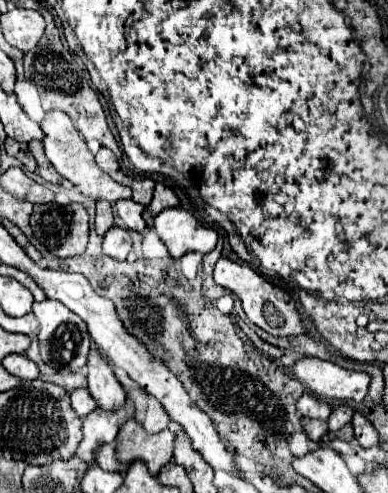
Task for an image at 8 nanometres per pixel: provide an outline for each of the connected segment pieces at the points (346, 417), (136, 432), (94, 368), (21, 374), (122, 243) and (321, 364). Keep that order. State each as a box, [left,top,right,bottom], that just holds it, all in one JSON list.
[[327,405,353,431],[93,419,175,475],[87,349,125,411],[1,355,39,379],[103,225,131,261],[293,357,371,403]]

